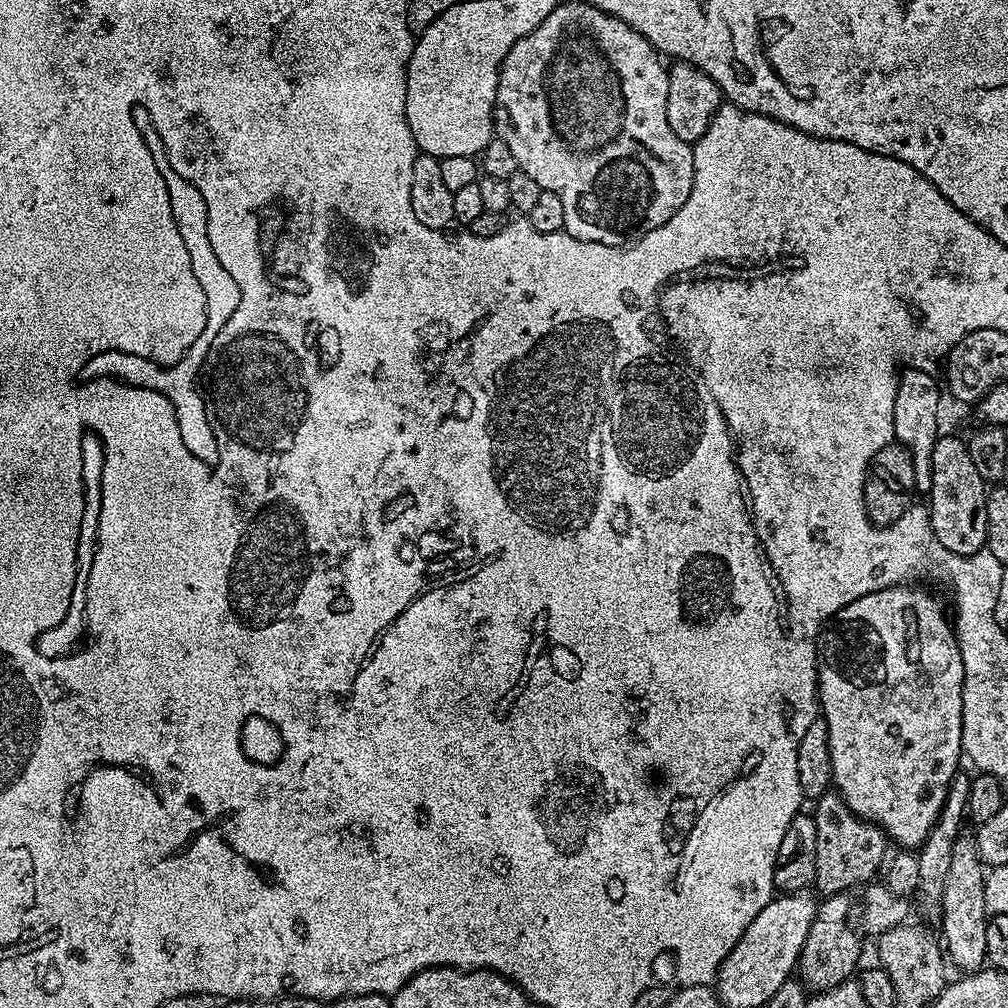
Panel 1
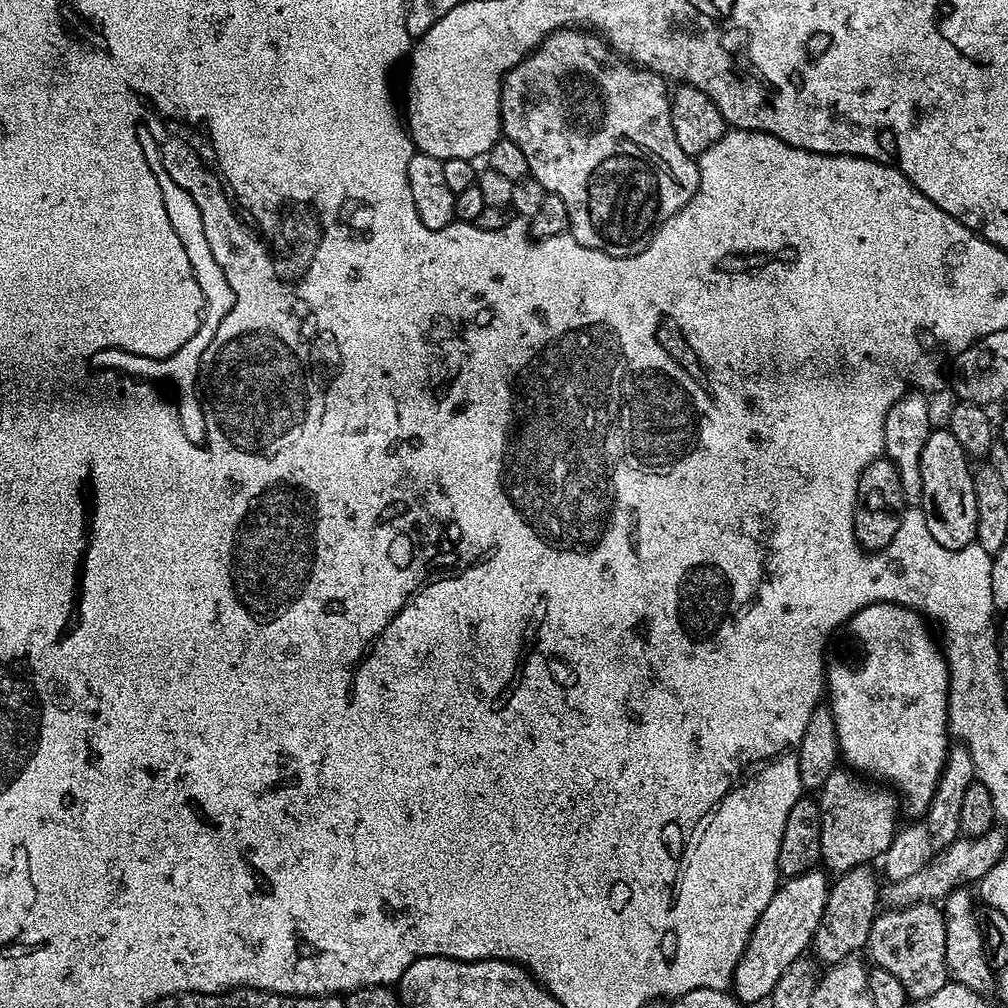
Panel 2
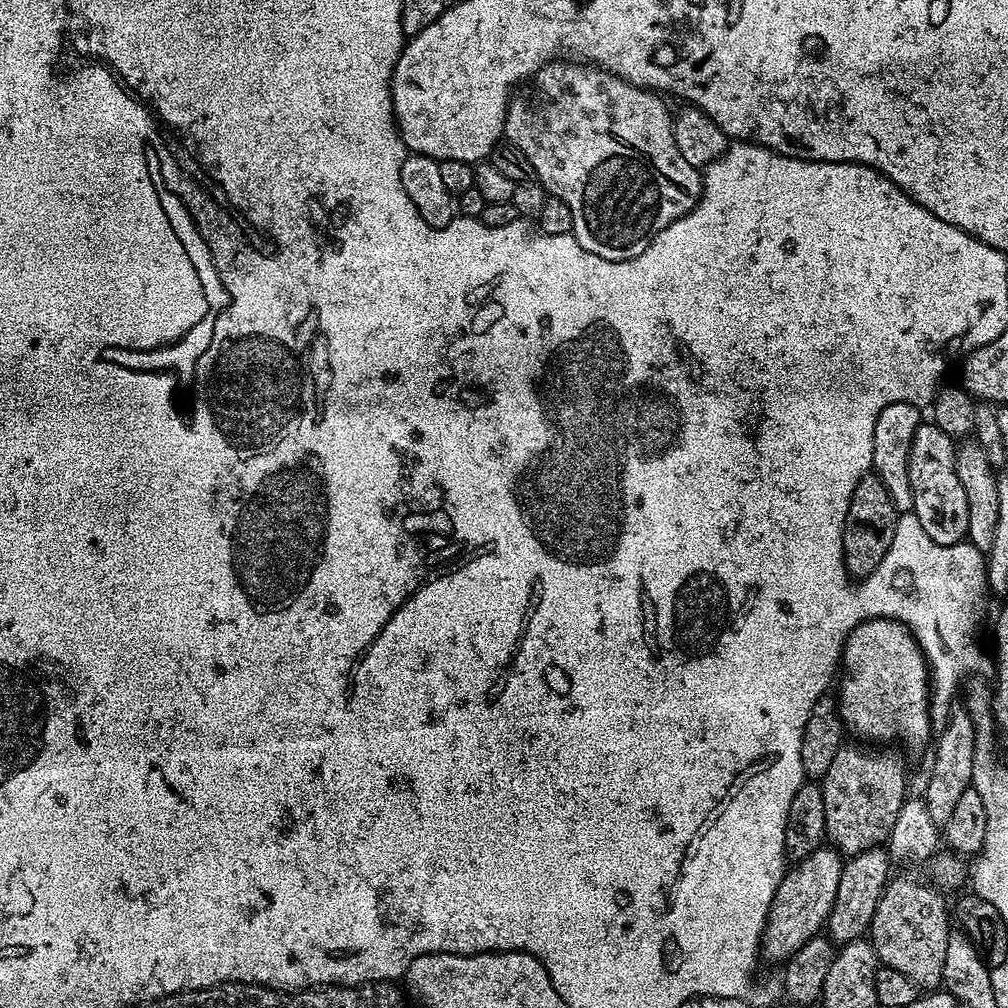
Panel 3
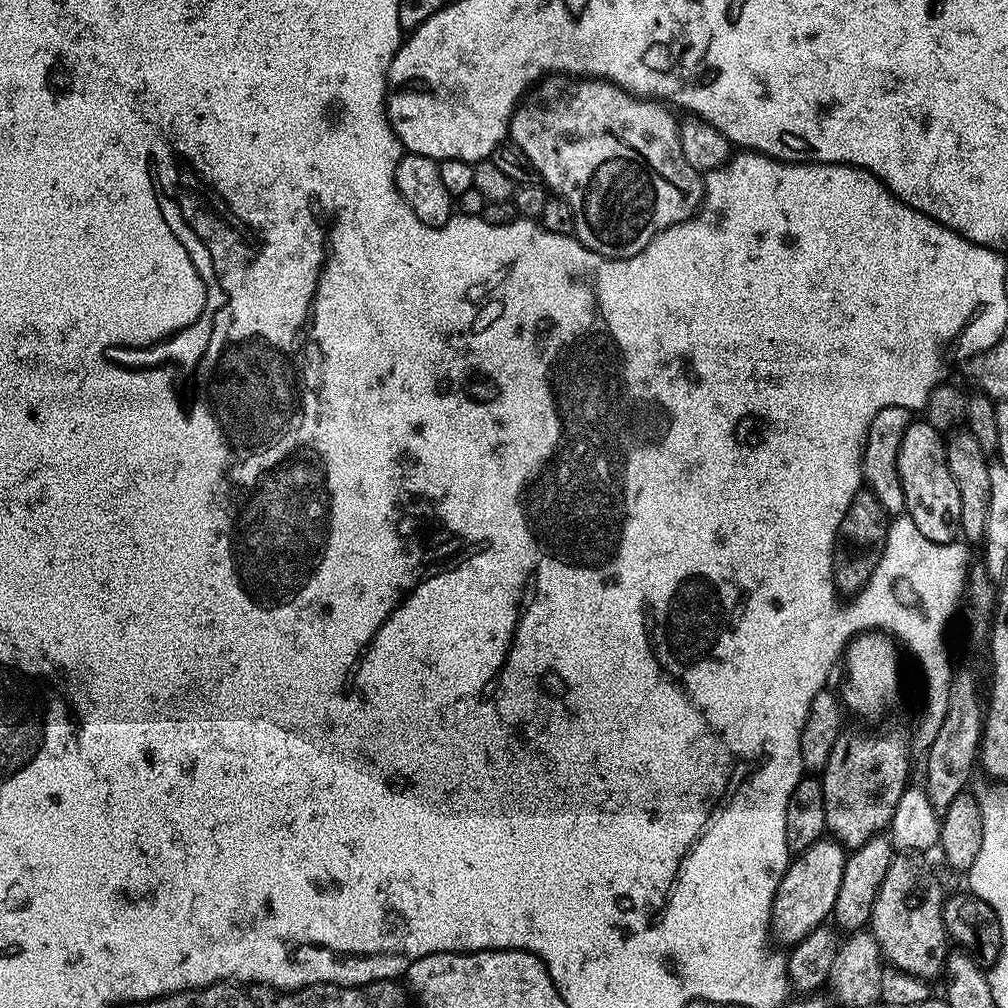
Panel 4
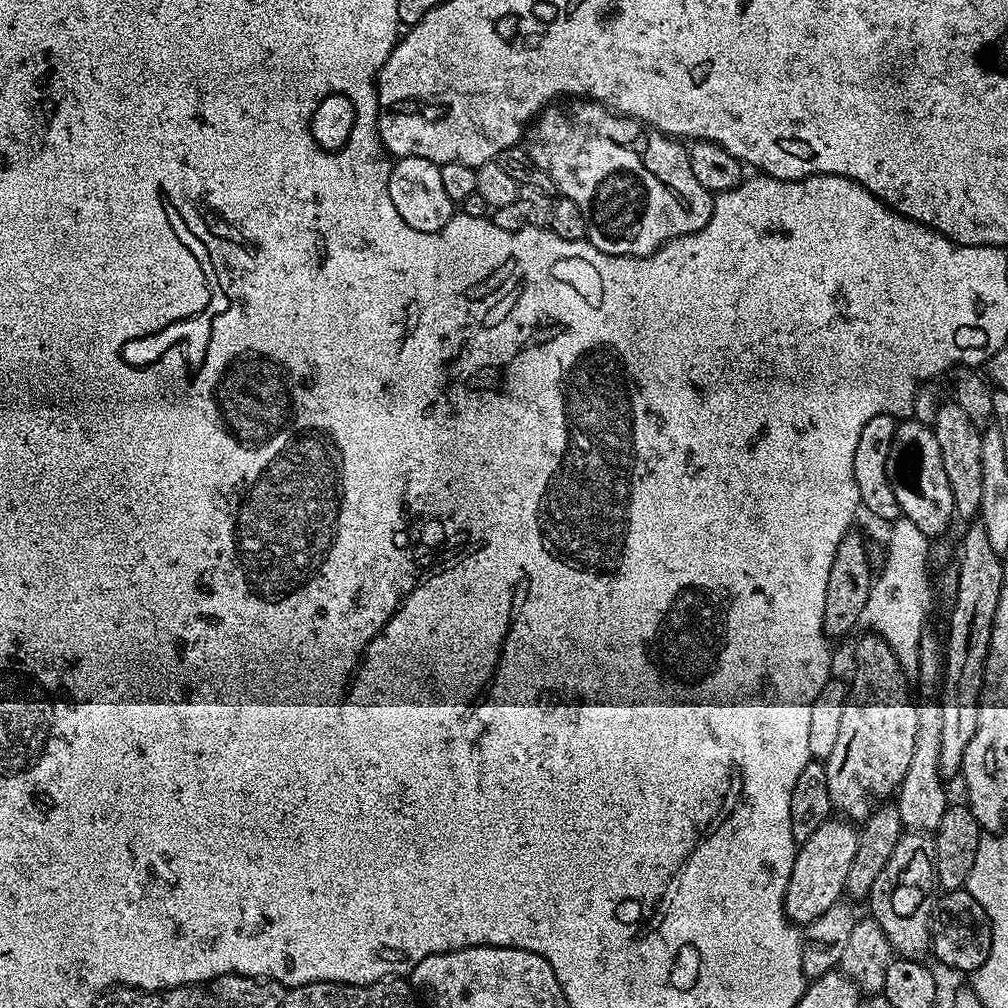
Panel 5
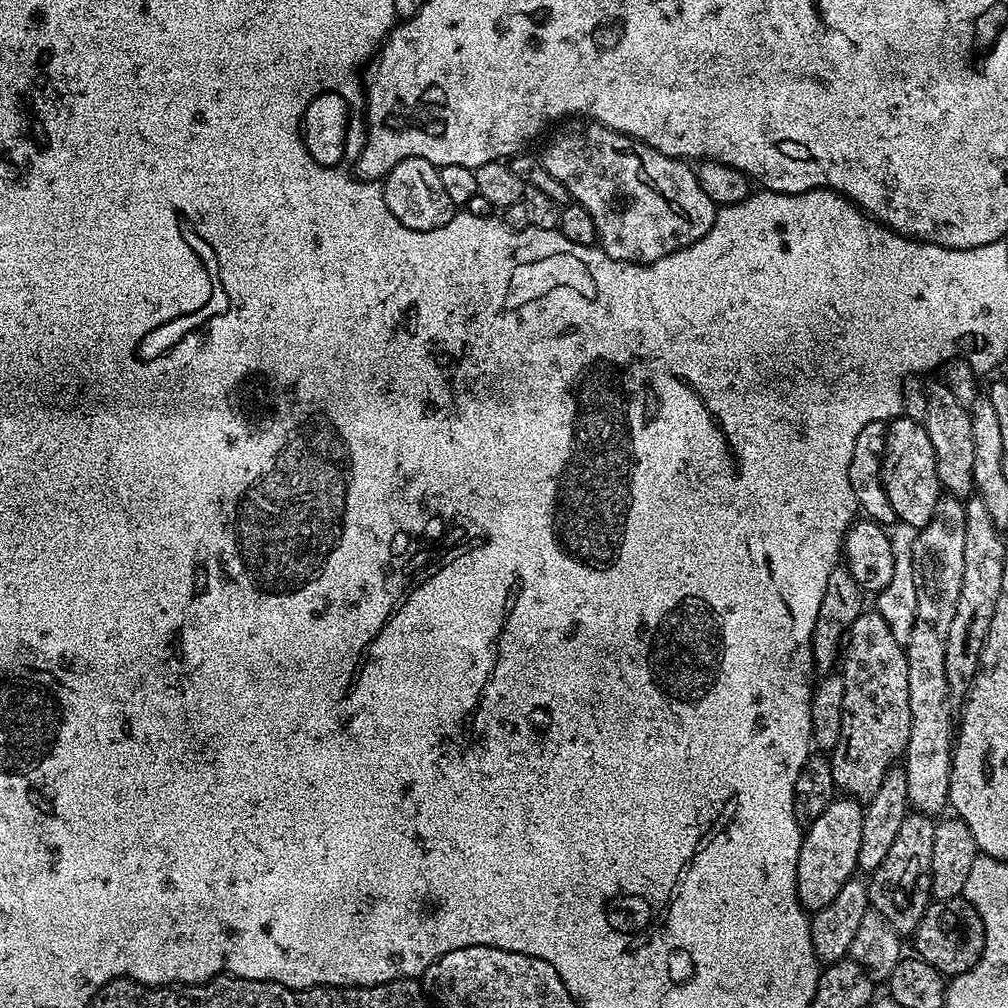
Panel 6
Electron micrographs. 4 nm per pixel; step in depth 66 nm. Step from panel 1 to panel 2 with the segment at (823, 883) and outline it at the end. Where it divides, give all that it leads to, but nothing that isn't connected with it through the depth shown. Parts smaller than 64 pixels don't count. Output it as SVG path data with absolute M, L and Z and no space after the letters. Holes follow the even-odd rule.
M838 766L832 771L830 778L826 778L826 782L818 790L818 803L820 860L829 873L849 872L863 864L871 865L872 860L879 861L897 834L897 793L891 787L861 778L847 767Z

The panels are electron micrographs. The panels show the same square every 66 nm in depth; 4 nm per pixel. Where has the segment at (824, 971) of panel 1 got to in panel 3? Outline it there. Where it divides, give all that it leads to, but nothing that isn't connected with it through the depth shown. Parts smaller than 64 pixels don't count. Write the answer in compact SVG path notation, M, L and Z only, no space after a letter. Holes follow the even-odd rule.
M883 847L871 848L844 860L844 869L838 878L838 894L834 894L834 906L826 921L827 935L837 945L843 946L852 940L861 939L871 929L880 895L890 879L888 864L890 857Z

